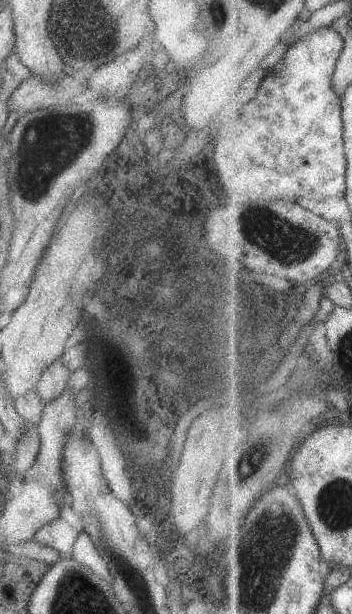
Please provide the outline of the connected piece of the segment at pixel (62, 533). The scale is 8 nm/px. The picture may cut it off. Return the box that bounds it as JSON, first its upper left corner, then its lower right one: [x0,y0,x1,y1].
[33,517,80,555]

